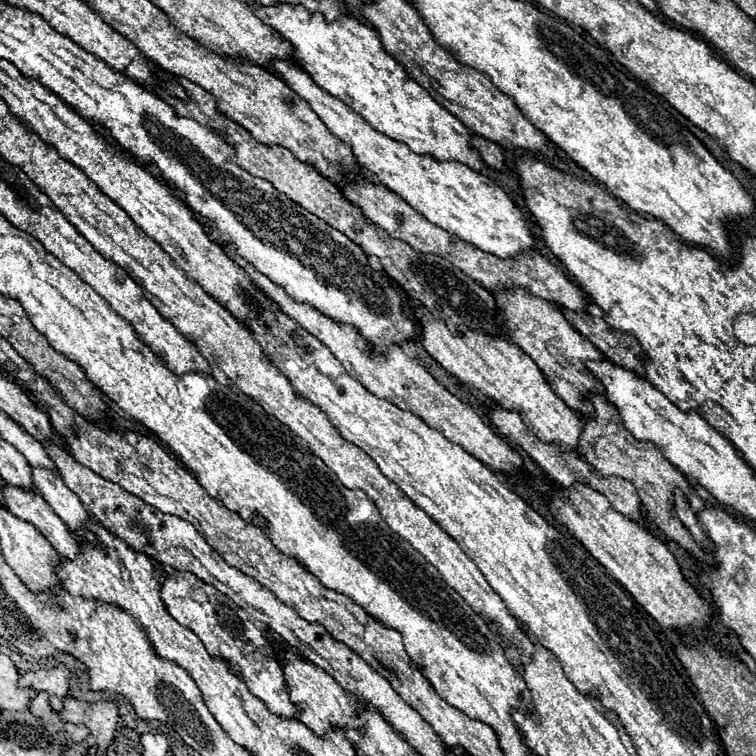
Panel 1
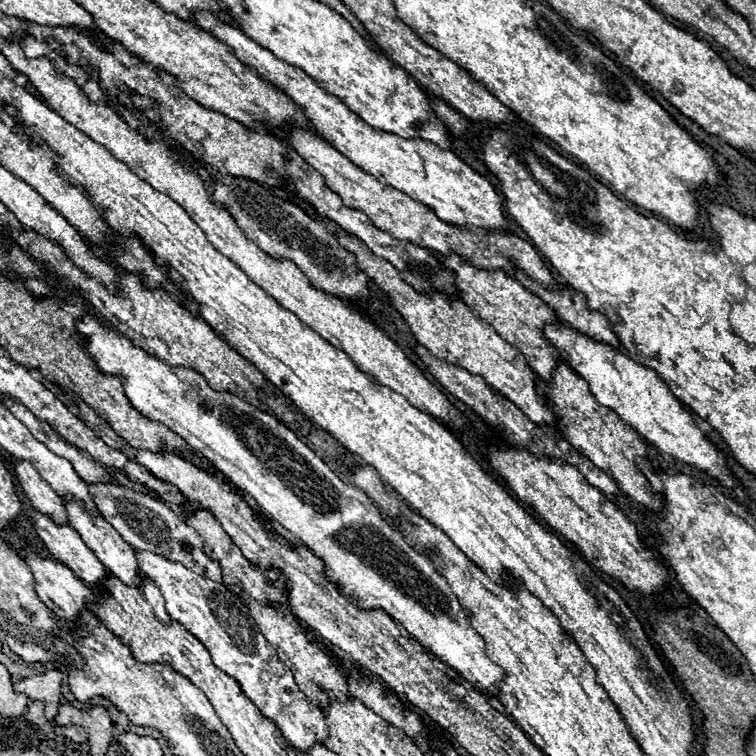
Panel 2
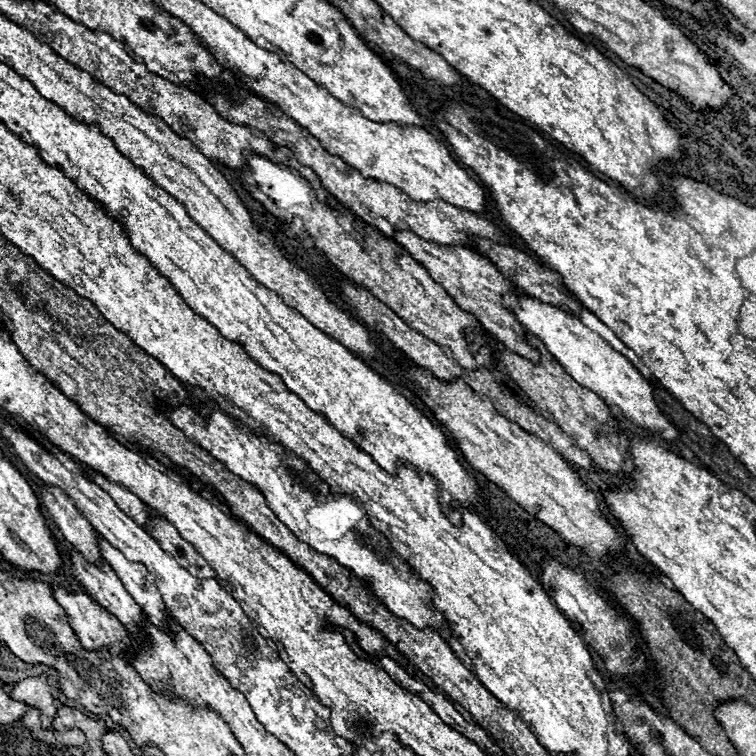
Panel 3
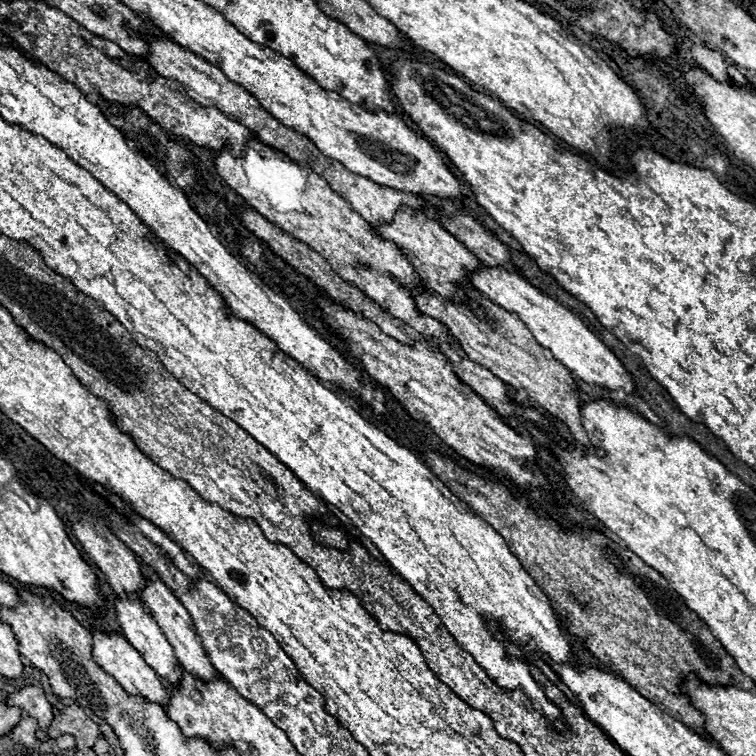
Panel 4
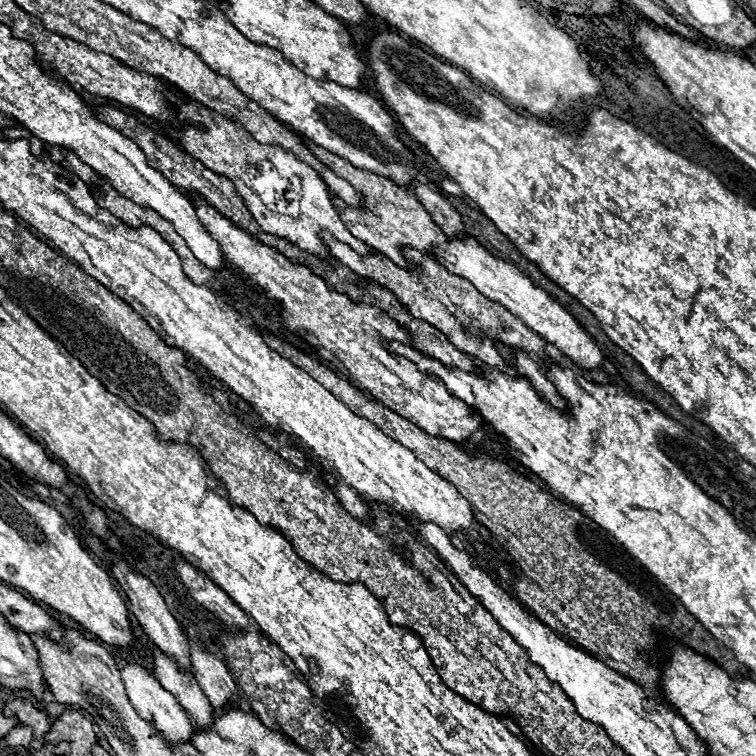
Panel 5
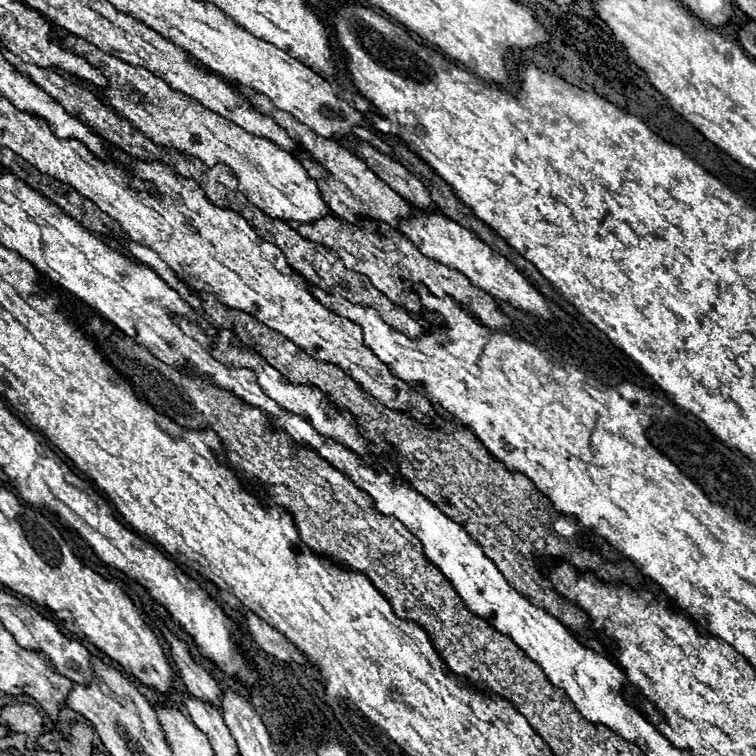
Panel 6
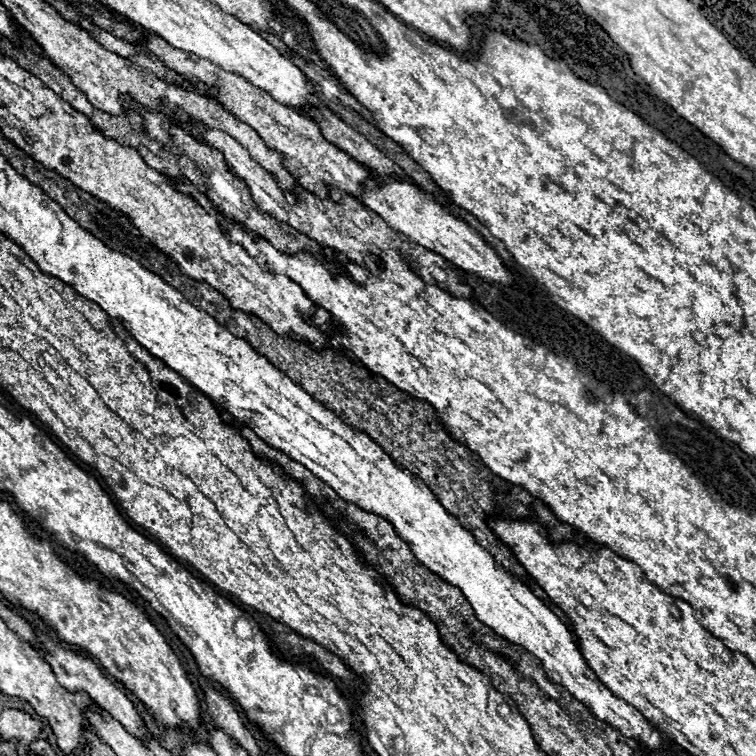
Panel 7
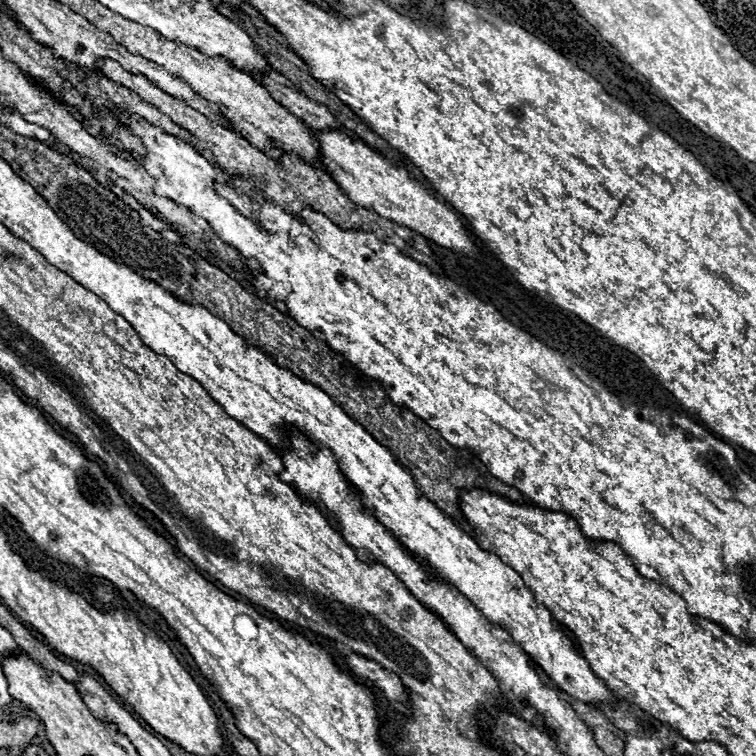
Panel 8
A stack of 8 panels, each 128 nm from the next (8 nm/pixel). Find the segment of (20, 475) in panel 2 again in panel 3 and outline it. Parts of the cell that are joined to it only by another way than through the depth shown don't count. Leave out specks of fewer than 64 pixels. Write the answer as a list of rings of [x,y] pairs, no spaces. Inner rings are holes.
[[[46,484],[40,490],[40,500],[42,506],[46,508],[46,512],[50,514],[52,522],[58,524],[58,530],[62,532],[62,536],[90,562],[90,564],[106,564],[106,560],[100,554],[100,546],[98,546],[98,534],[92,528],[92,524],[74,508],[72,500],[68,500],[68,496],[56,488]]]

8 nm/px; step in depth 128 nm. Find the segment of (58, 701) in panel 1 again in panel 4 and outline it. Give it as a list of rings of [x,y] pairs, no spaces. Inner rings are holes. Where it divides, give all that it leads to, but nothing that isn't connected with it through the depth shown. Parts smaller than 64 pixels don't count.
[[[24,686],[20,692],[10,694],[6,698],[6,704],[8,706],[20,706],[22,710],[26,710],[28,716],[36,718],[38,732],[42,732],[42,734],[48,732],[54,714],[52,714],[52,706],[46,700],[42,686]]]

